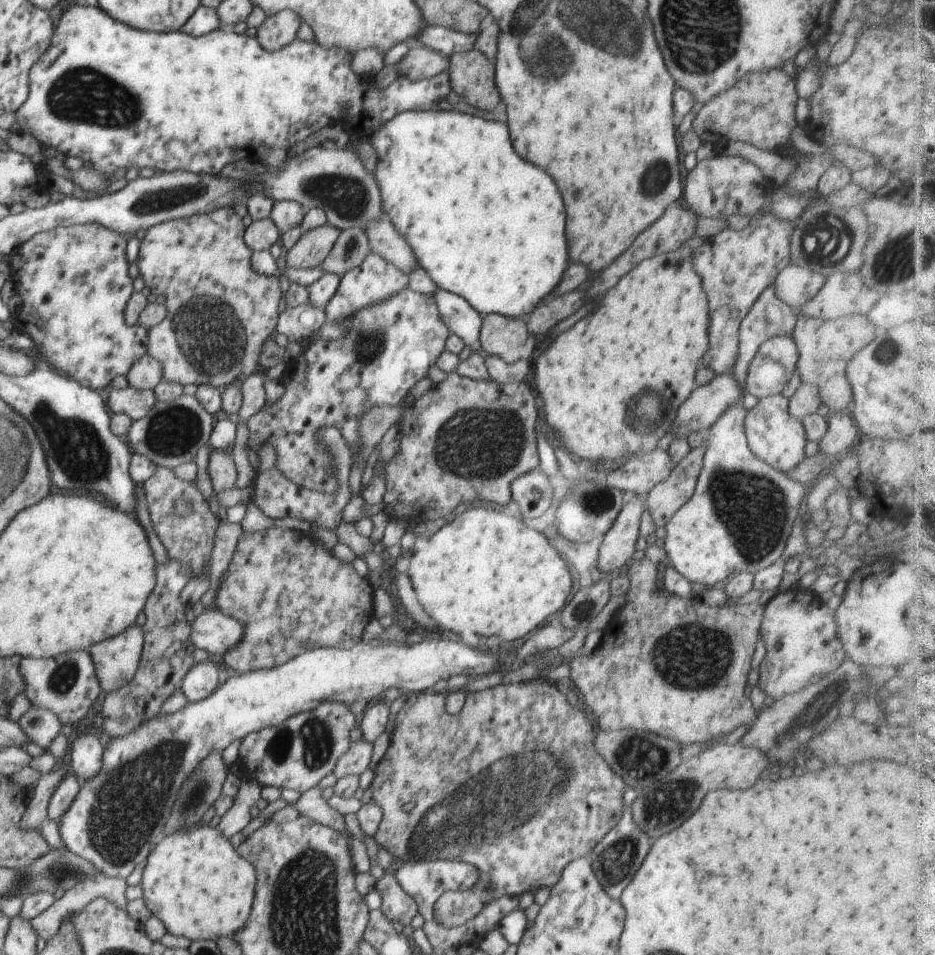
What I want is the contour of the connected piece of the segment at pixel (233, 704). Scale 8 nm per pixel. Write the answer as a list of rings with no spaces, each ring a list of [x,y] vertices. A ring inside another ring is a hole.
[[[449,638],[421,640],[413,645],[384,641],[382,646],[373,646],[360,640],[351,649],[336,646],[312,649],[271,669],[232,673],[208,698],[188,703],[174,714],[160,712],[128,736],[111,738],[108,748],[103,751],[103,765],[99,773],[81,785],[72,806],[58,820],[64,848],[93,862],[96,870],[103,875],[125,880],[140,862],[147,860],[150,850],[165,837],[164,823],[184,779],[213,750],[223,751],[238,738],[282,724],[291,716],[314,710],[326,701],[338,701],[345,705],[356,701],[364,703],[378,695],[383,696],[389,688],[402,690],[408,695],[424,693],[438,680],[448,680],[451,676],[456,680],[459,677],[480,676],[503,665],[512,666],[519,657],[518,651],[515,654],[499,654],[496,650],[485,653]]]

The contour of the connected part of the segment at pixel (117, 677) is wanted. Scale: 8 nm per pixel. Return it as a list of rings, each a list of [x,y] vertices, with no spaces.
[[[134,625],[88,649],[101,690],[111,693],[134,678],[144,641],[142,628]]]

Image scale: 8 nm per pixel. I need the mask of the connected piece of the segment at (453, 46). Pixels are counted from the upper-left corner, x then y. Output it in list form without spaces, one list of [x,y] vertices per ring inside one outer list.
[[[424,23],[421,34],[416,37],[417,44],[426,44],[432,50],[438,51],[440,54],[450,57],[455,52],[461,53],[475,48],[475,42],[479,37],[479,33],[465,33],[455,31],[449,27],[441,27],[428,25]]]

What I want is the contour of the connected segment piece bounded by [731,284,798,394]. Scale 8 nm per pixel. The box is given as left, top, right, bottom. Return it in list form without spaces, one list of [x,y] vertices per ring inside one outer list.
[[[774,284],[768,285],[756,299],[756,302],[754,302],[752,308],[744,317],[744,320],[739,324],[738,354],[733,369],[731,370],[735,381],[738,383],[741,390],[744,391],[744,394],[747,388],[749,364],[755,357],[756,351],[760,348],[760,345],[773,336],[788,335],[792,337],[797,319],[798,318],[792,314],[791,306],[782,302],[777,296]]]

